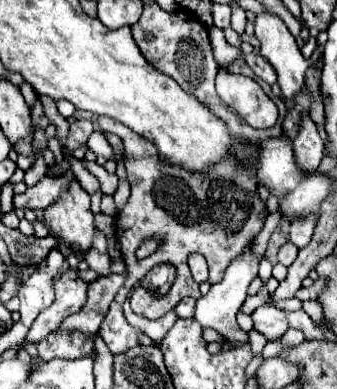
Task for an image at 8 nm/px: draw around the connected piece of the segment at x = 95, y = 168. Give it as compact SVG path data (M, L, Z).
M81 160L83 164L85 164L85 168L93 174L93 176L97 176L97 180L101 182L101 190L103 190L103 194L115 194L115 190L117 190L117 184L119 184L119 178L115 176L115 174L109 174L103 166L99 166L97 162L89 162L89 160Z

